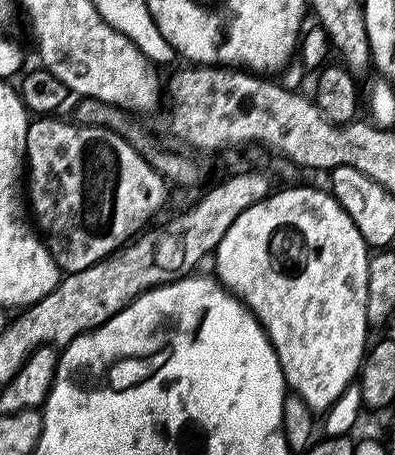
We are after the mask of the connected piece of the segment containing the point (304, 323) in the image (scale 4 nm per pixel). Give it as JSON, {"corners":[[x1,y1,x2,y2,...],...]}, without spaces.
{"corners":[[286,187,277,191,244,209,232,221,232,229,224,233,212,262,218,270,218,282,241,299,266,330,278,354,287,388,299,395,311,412,325,413,342,396,346,386,355,382,362,357,368,350,366,306,371,252,364,237,360,237,360,229,352,225,352,217,344,213,329,190]]}

